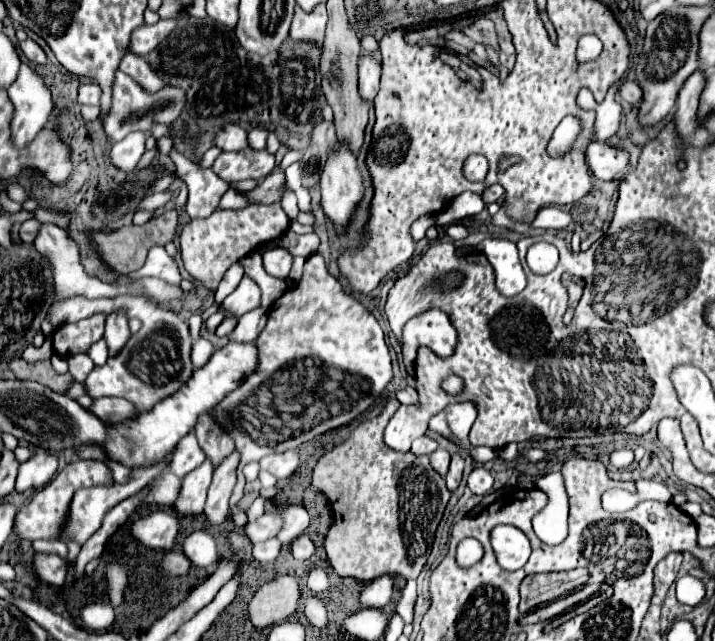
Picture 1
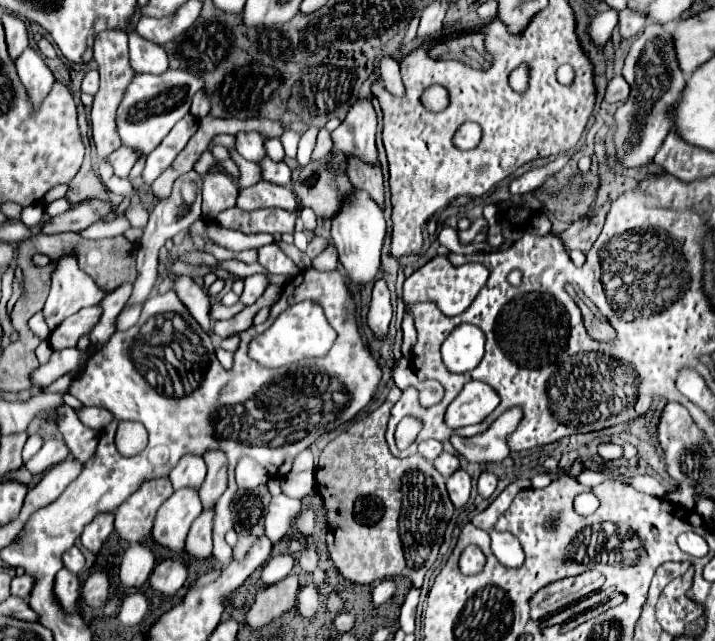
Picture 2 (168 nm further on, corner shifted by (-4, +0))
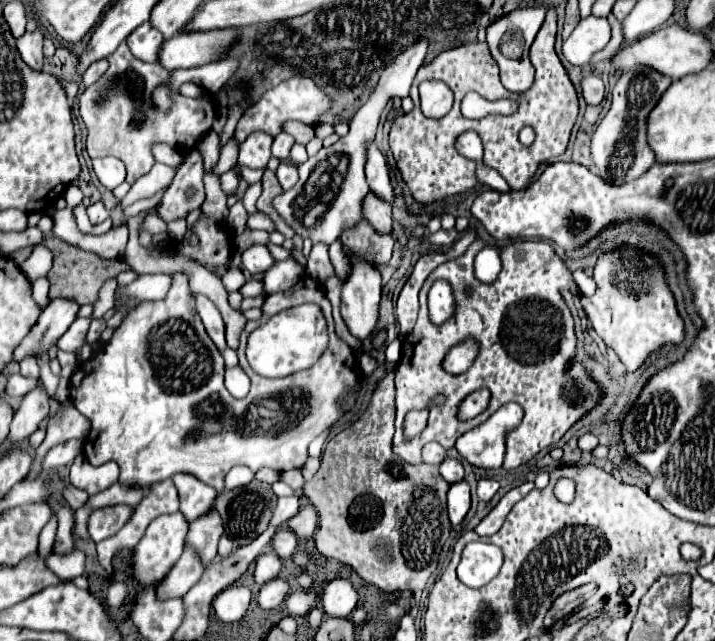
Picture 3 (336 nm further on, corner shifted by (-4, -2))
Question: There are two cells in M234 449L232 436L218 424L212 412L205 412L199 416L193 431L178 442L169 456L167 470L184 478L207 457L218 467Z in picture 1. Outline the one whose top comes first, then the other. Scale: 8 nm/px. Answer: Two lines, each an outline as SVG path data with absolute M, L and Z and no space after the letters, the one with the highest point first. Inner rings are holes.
M212 412L201 414L193 431L200 448L216 467L235 449L234 439L218 424Z
M191 431L178 442L176 449L169 456L167 470L178 475L179 478L184 478L191 470L200 466L205 458L207 456L200 448L197 438L195 438L195 432Z

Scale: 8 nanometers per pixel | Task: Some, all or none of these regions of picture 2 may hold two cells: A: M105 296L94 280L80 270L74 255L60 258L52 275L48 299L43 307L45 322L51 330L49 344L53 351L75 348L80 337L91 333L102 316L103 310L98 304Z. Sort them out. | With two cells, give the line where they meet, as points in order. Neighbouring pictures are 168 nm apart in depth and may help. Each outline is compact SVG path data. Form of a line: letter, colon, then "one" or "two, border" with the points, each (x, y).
A: two, border (97, 305), (81, 307), (66, 317), (51, 331)

